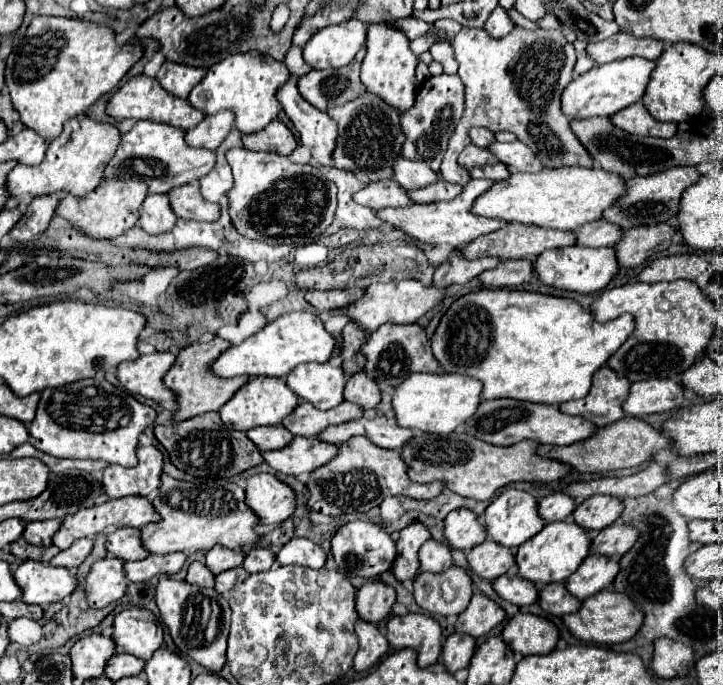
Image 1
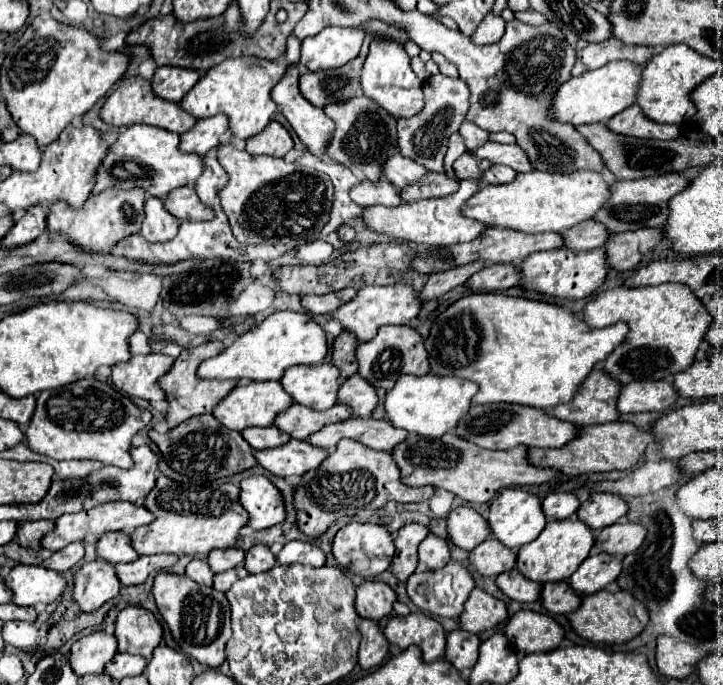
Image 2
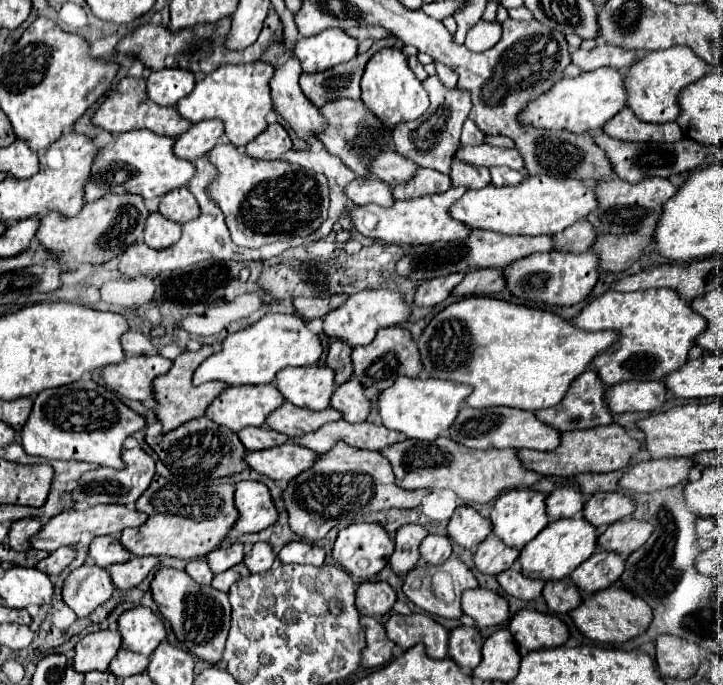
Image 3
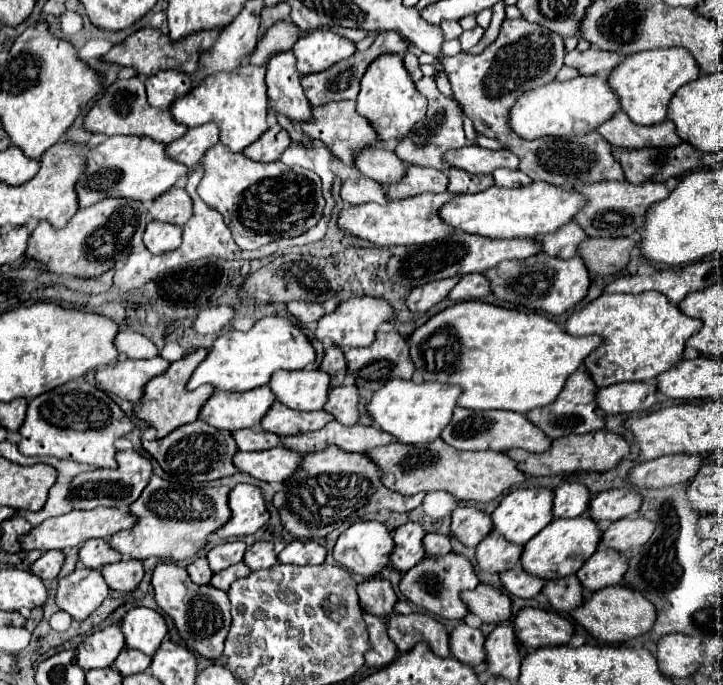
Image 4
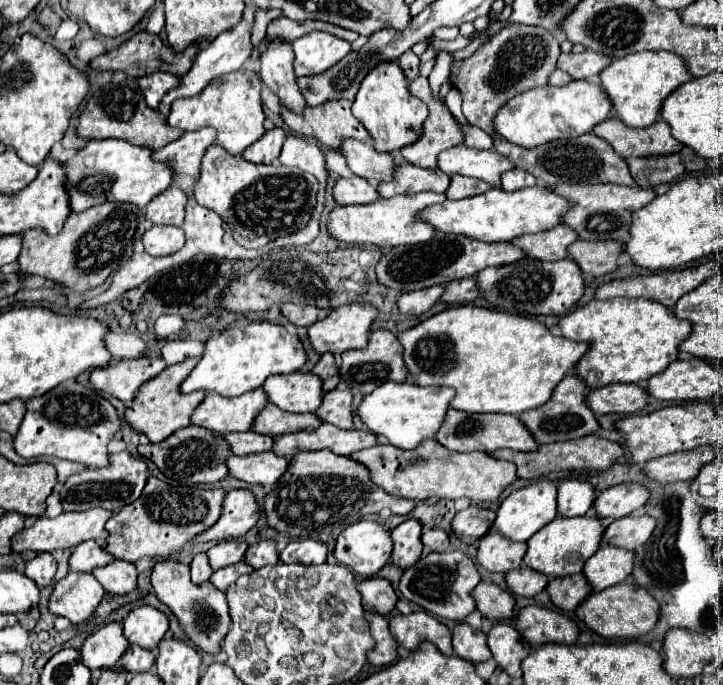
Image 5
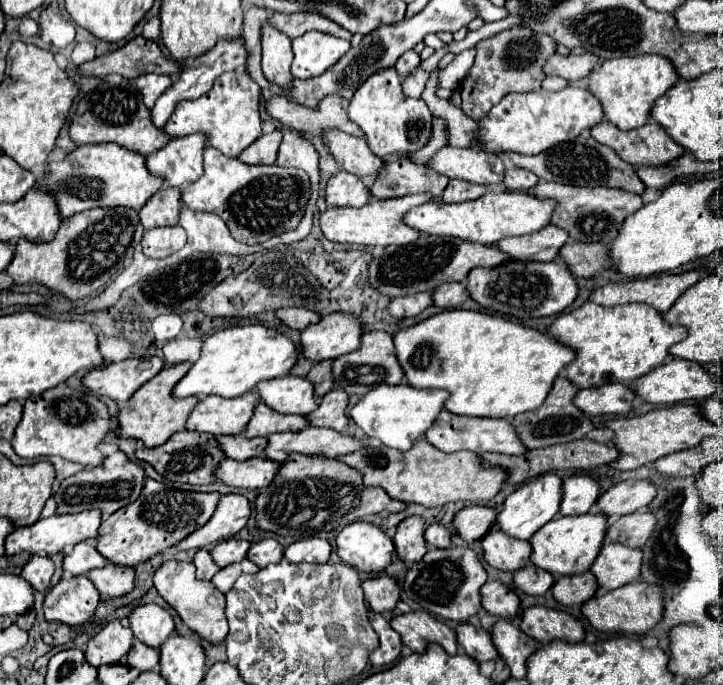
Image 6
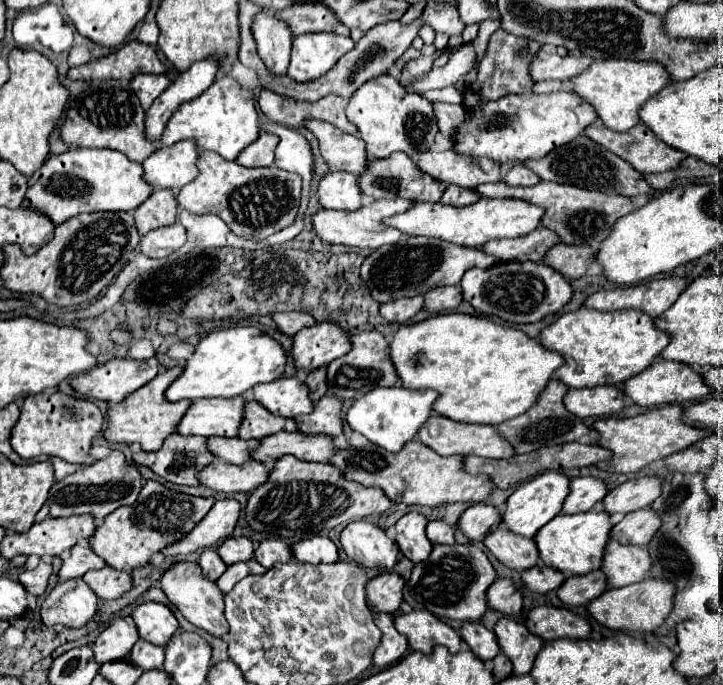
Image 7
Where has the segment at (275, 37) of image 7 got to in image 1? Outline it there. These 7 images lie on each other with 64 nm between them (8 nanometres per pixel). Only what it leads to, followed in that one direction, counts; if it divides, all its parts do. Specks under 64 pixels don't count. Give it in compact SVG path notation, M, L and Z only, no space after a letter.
M290 76L290 80L278 90L278 100L286 116L300 132L300 142L310 148L312 158L322 166L332 166L332 150L336 148L338 126L326 112L310 106L300 96L296 82L298 78Z

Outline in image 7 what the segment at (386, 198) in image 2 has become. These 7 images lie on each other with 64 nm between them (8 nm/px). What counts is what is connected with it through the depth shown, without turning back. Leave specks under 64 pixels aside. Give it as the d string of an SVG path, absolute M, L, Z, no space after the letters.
M330 172L320 180L318 202L322 208L356 210L362 206L358 176L348 172Z

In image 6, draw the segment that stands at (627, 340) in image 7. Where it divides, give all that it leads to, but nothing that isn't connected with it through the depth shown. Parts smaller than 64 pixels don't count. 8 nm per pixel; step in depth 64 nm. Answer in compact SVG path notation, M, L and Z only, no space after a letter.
M588 300L584 306L558 316L550 334L576 350L576 358L566 366L568 378L580 388L596 388L608 384L608 380L628 384L652 372L654 366L662 366L670 358L670 348L686 338L686 328L664 322L664 314L642 302L628 306L596 306Z

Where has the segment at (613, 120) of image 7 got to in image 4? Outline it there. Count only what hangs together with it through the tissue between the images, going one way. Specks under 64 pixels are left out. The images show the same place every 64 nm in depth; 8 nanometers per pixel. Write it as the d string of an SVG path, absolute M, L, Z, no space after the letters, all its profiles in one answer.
M668 48L626 56L624 62L610 72L608 80L614 92L620 96L622 110L630 116L630 120L640 126L652 126L668 120L668 102L672 100L674 92L698 76L700 66L696 66L696 60L692 60L686 50Z

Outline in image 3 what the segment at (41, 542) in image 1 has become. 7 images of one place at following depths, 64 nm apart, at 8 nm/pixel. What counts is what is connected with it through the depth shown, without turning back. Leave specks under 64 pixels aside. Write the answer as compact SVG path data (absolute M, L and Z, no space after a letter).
M22 518L22 520L16 520L16 522L12 522L12 526L10 526L8 544L10 544L14 550L26 552L26 550L32 548L30 538L36 536L42 528L44 528L44 524L42 524L40 520L34 520L34 518Z

